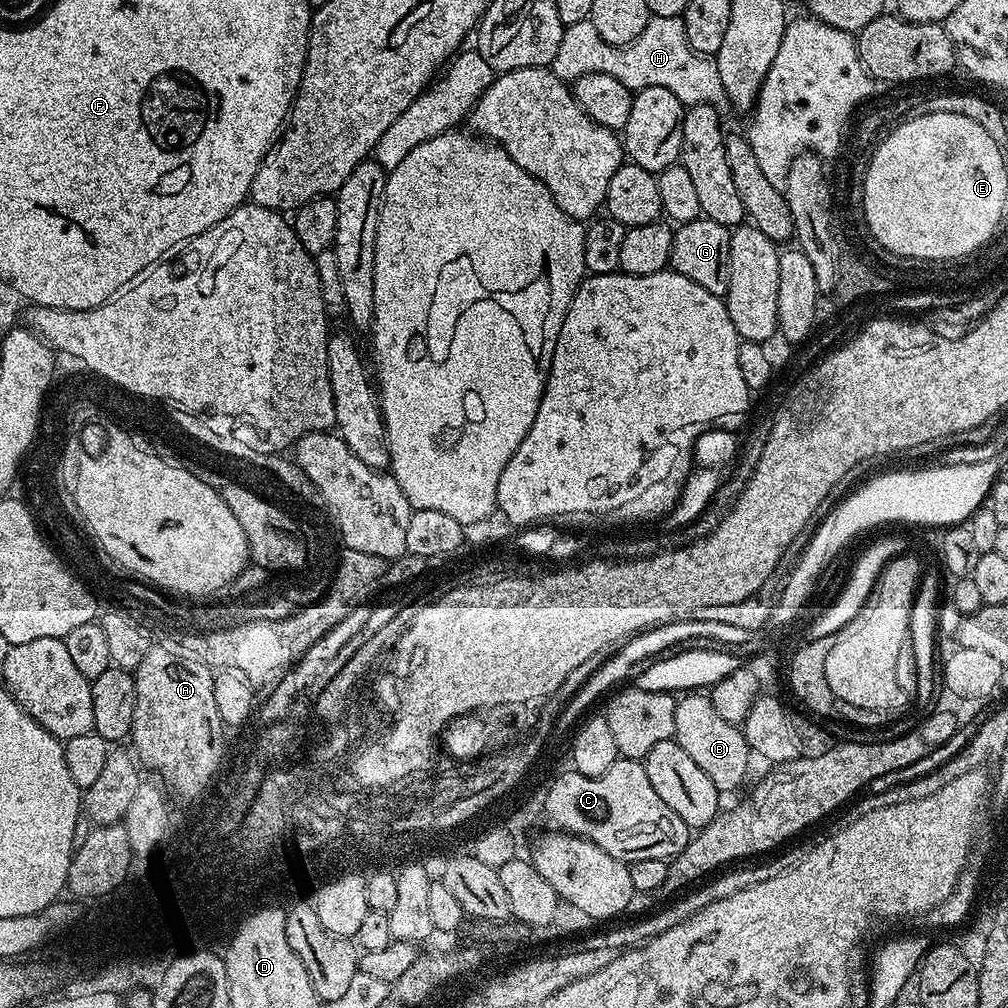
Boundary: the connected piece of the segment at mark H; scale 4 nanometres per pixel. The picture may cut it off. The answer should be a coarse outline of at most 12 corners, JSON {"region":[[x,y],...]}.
{"region":[[653,16],[629,44],[590,18],[565,27],[550,71],[662,86],[686,106],[726,100],[715,59],[679,16]]}

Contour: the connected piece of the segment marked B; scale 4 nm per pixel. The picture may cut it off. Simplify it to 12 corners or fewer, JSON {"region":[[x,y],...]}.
{"region":[[681,695],[676,743],[721,794],[748,772],[743,731],[711,695]]}

